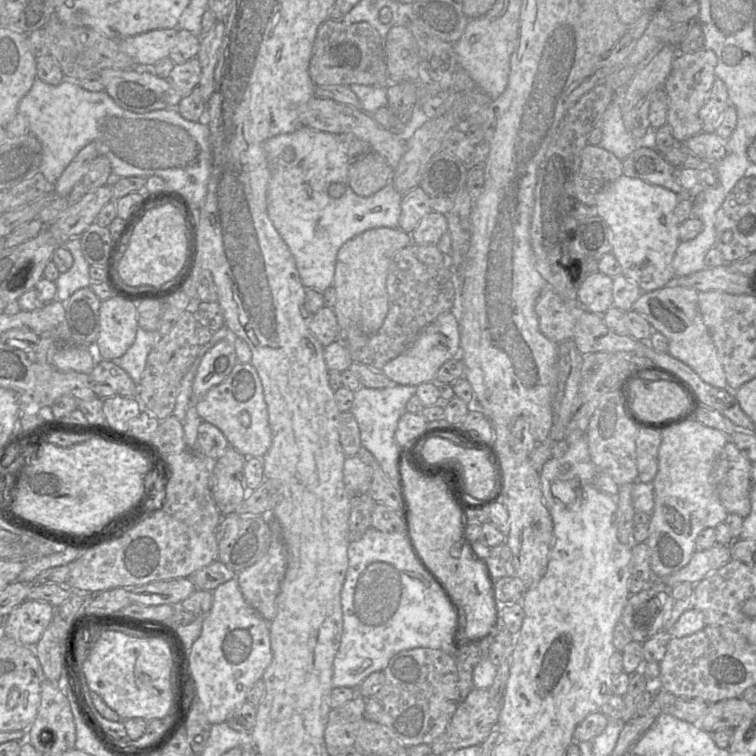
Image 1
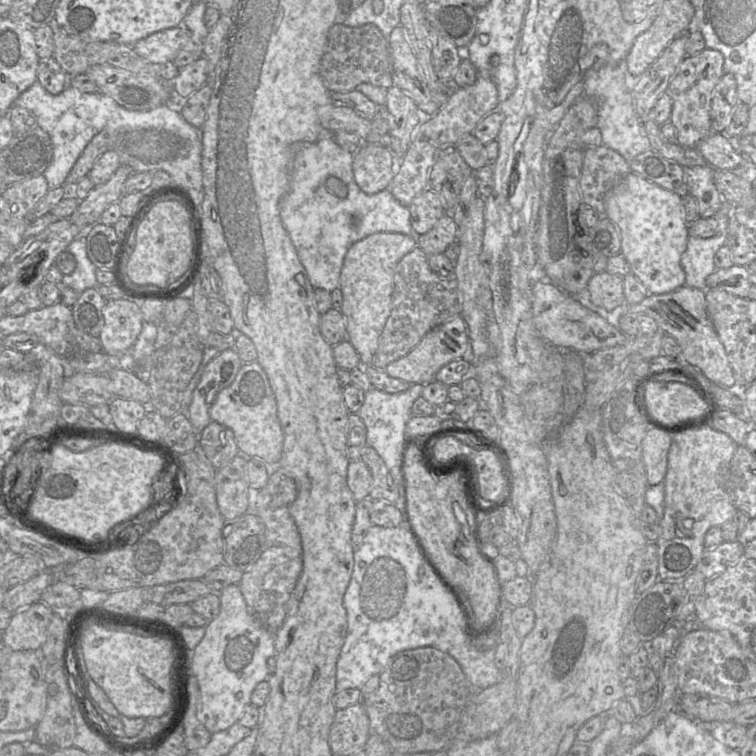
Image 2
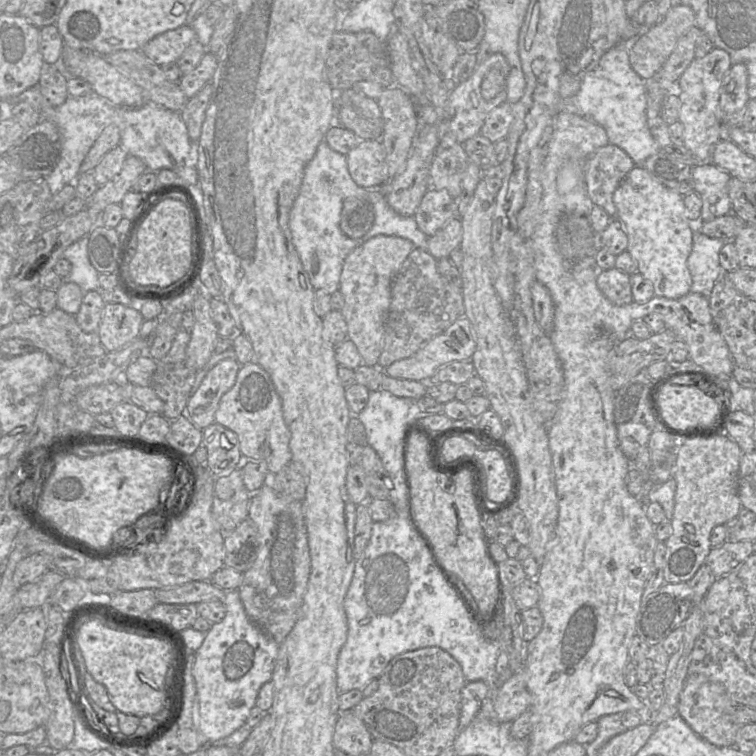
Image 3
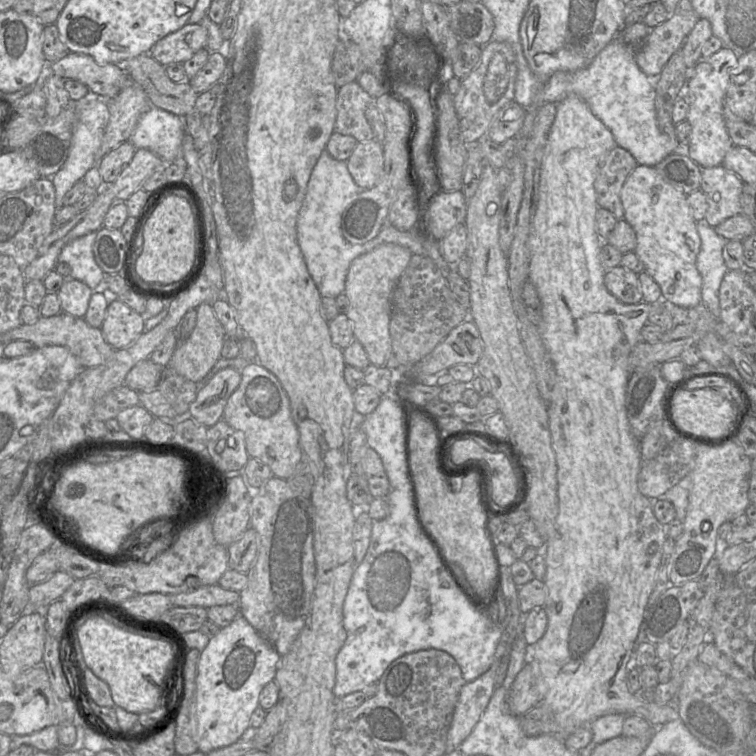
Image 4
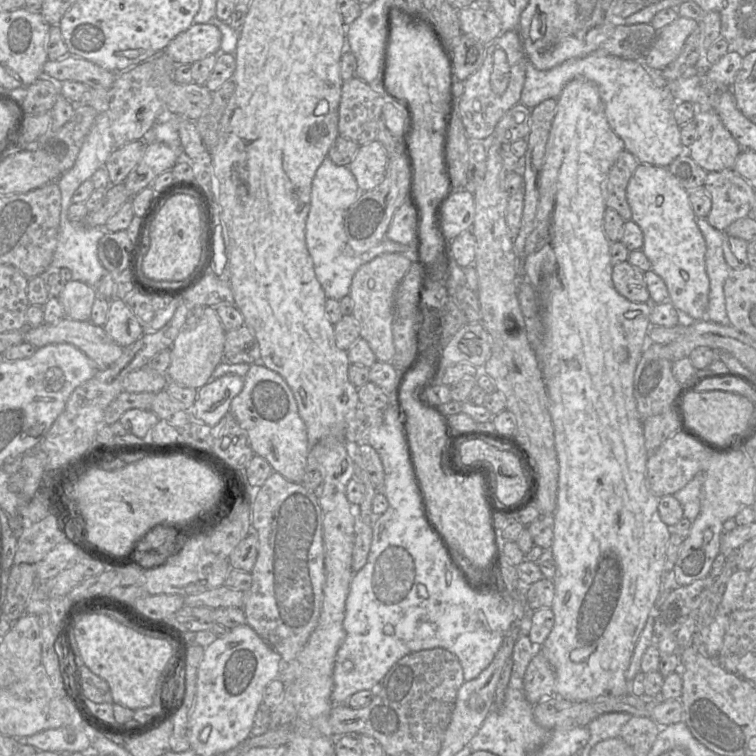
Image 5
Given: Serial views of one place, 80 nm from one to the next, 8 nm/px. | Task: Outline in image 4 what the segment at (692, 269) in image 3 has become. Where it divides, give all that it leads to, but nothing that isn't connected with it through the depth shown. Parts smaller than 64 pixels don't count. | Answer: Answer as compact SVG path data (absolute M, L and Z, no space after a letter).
M705 219L697 221L697 231L701 246L696 258L696 268L702 278L702 303L715 317L719 317L718 291L721 281L728 271L722 250L728 240L719 236Z

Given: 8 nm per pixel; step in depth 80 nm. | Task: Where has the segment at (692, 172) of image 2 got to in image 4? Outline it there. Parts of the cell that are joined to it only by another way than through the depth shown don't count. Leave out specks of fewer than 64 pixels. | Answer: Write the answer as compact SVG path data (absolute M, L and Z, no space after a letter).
M722 165L703 168L700 190L706 195L708 209L705 221L712 228L741 214L740 196L744 182Z

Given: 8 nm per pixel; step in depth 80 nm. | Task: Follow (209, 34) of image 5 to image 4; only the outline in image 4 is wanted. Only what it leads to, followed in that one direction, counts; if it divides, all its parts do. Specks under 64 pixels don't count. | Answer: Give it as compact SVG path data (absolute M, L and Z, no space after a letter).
M187 23L156 42L149 54L162 65L184 63L197 51L206 48L207 41L207 30L202 25Z

